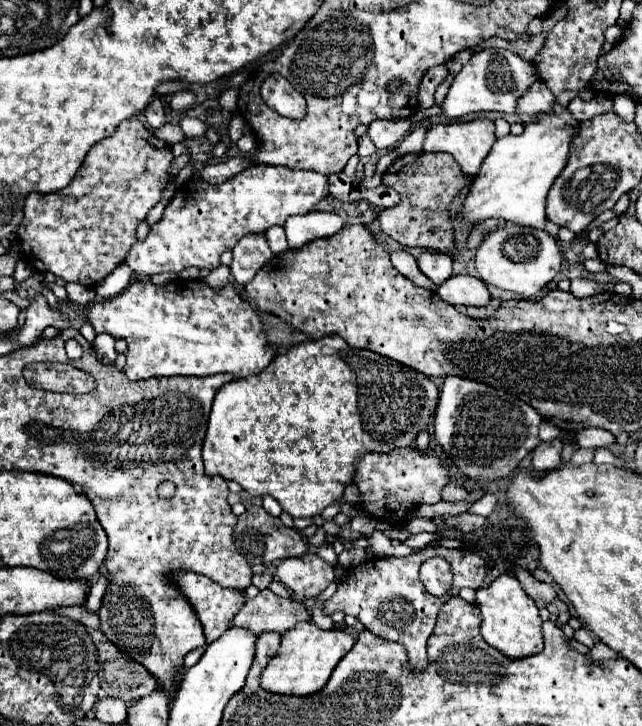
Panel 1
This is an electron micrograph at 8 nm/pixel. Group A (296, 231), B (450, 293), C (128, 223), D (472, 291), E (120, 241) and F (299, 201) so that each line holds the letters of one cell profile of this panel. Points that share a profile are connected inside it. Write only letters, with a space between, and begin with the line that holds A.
A
B D
C E
F

